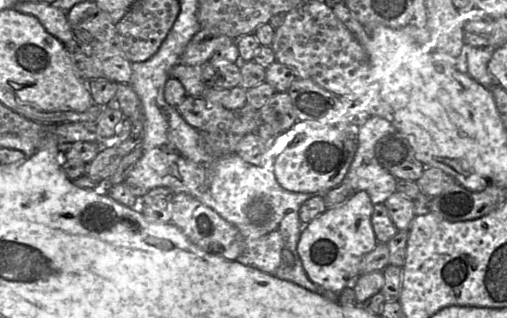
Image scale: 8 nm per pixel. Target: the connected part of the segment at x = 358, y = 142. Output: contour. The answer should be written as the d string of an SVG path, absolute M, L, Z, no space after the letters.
M364 111L363 116L354 123L354 144L353 144L353 159L351 161L349 170L341 184L345 184L347 190L352 190L352 193L356 191L366 191L373 204L383 203L393 192L396 192L396 181L390 172L388 172L383 166L381 166L374 156L374 144L378 137L391 128L391 123L384 117L377 114Z

